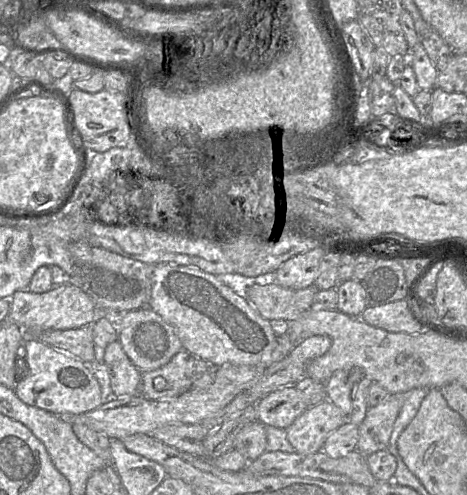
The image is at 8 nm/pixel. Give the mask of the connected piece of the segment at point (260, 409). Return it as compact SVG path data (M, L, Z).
M286 386L261 398L254 409L257 420L264 426L285 430L308 406L295 386Z

